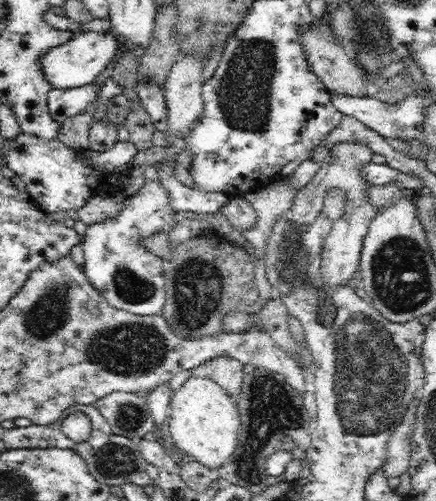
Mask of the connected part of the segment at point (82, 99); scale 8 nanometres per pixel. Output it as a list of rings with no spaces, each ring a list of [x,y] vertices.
[[[88,84],[69,90],[51,89],[47,92],[47,111],[49,117],[59,124],[65,118],[81,112],[89,100],[95,96],[95,86]]]

